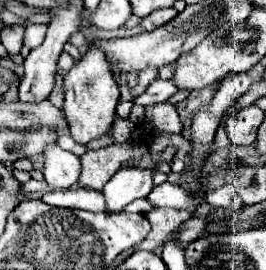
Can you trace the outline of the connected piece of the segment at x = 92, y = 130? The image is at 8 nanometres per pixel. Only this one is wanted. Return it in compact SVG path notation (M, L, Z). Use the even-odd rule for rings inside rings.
M87 50L79 62L65 76L65 104L63 112L69 122L69 132L75 142L89 144L91 140L107 134L115 120L115 108L119 102L119 88L109 70L109 62L101 50Z

